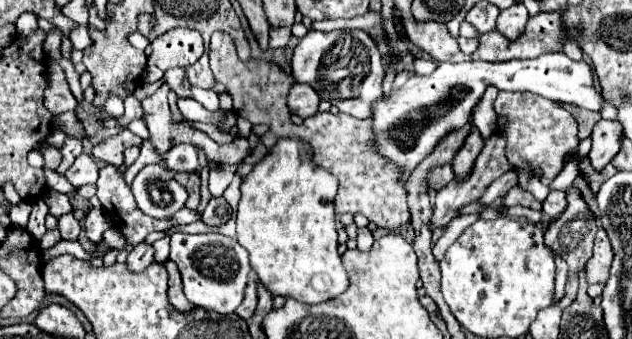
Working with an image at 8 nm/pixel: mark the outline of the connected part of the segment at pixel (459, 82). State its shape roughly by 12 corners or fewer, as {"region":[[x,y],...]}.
{"region":[[586,61],[442,65],[372,105],[372,149],[410,175],[488,85],[600,111]]}

